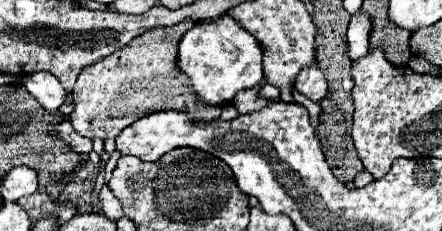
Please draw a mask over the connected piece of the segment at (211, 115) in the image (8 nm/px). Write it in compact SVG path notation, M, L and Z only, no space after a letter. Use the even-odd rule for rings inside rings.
M185 19L185 21L181 21L177 25L171 25L171 27L149 29L143 35L135 37L131 43L127 43L127 47L107 55L105 59L99 59L93 65L87 65L79 73L79 77L75 81L75 87L73 87L75 111L71 113L71 125L75 127L75 131L79 135L89 137L89 139L93 139L93 137L99 137L99 139L113 137L115 139L135 119L141 119L143 115L149 115L149 113L155 113L155 111L163 111L163 109L187 111L187 115L191 115L191 119L197 119L197 121L219 119L223 107L221 105L207 105L207 103L203 103L195 95L187 75L183 71L179 71L179 67L177 67L177 55L175 55L177 53L177 45L179 45L181 37L185 35L185 31L189 31L193 25L195 25L193 19Z

